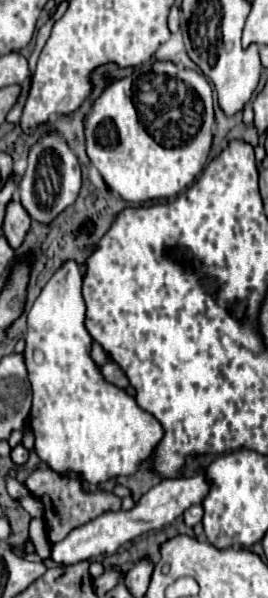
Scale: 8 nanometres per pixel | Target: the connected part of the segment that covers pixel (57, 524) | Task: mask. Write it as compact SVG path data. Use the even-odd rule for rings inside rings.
M46 466L36 468L28 476L28 480L24 482L24 486L28 488L28 492L34 498L38 498L44 504L44 522L46 522L46 528L48 528L48 540L50 542L62 540L72 528L82 526L82 524L98 518L100 514L104 514L108 510L120 510L122 508L122 500L116 494L102 492L102 490L96 490L96 492L88 494L88 492L82 490L82 484L78 480L64 478L64 476L56 474L54 470L46 468ZM48 512L52 512L50 514L50 522L48 522Z

